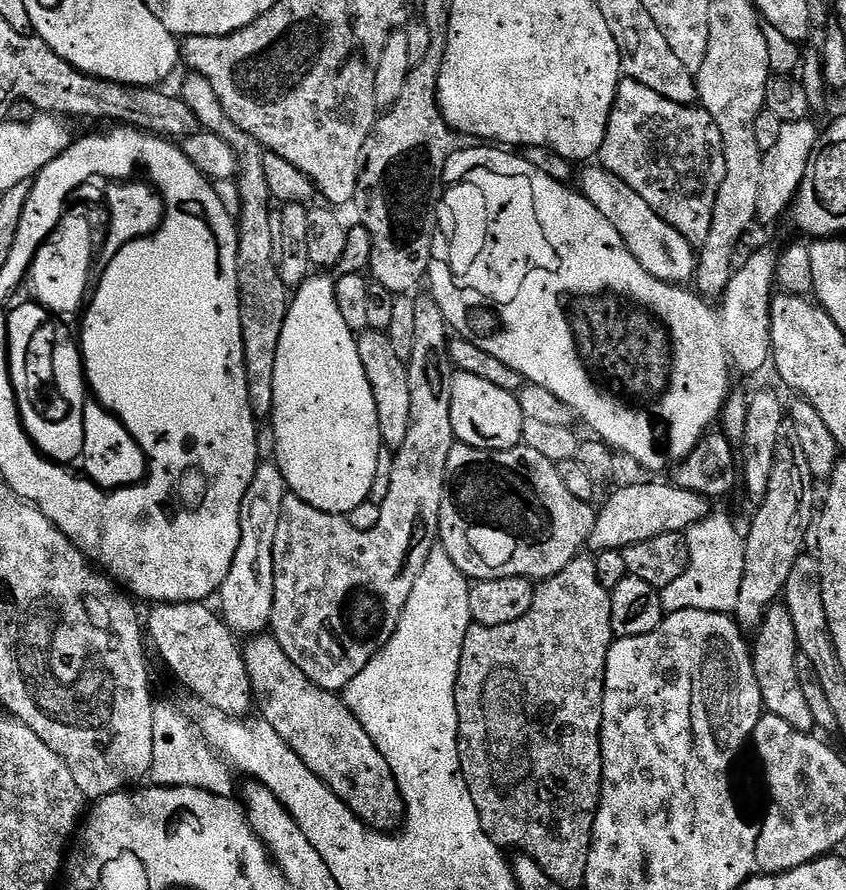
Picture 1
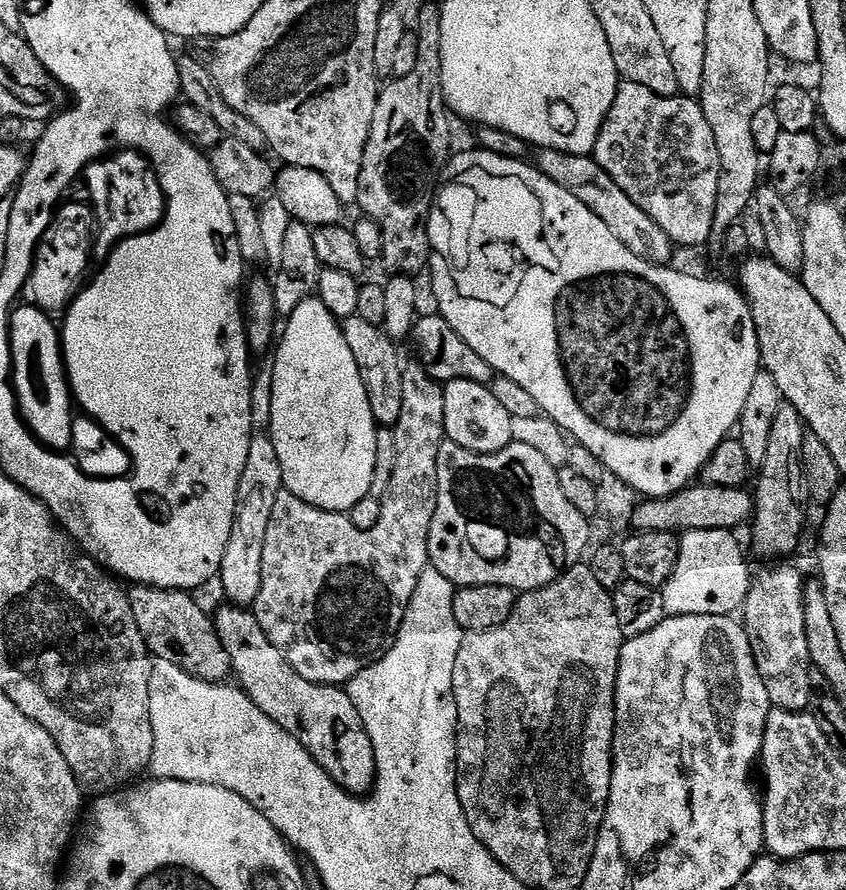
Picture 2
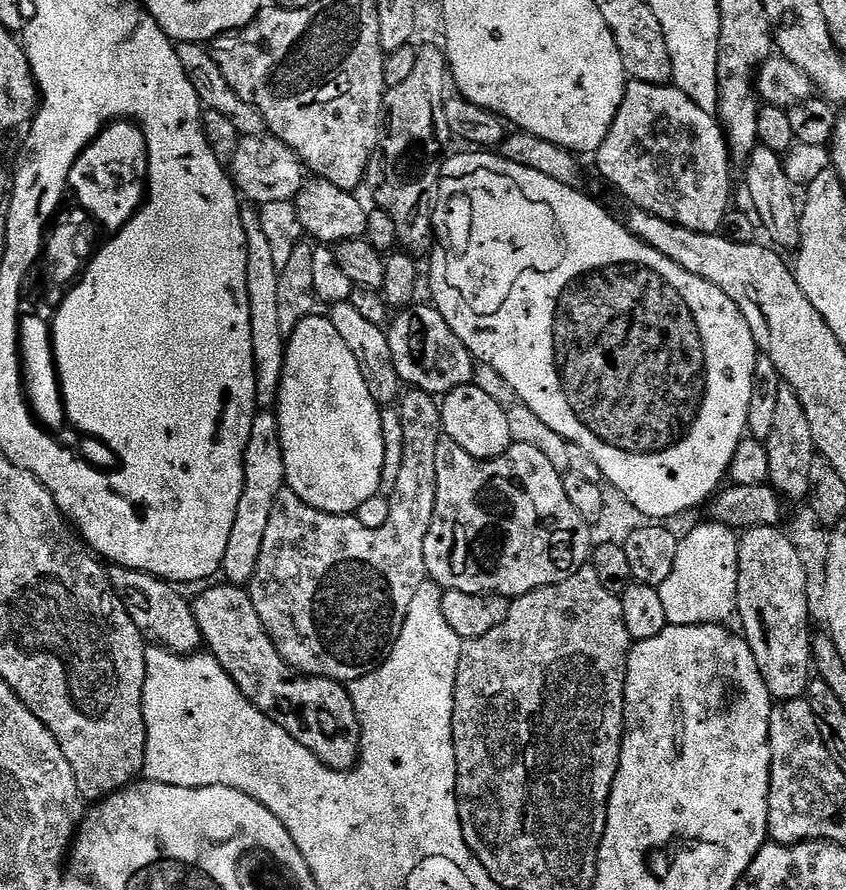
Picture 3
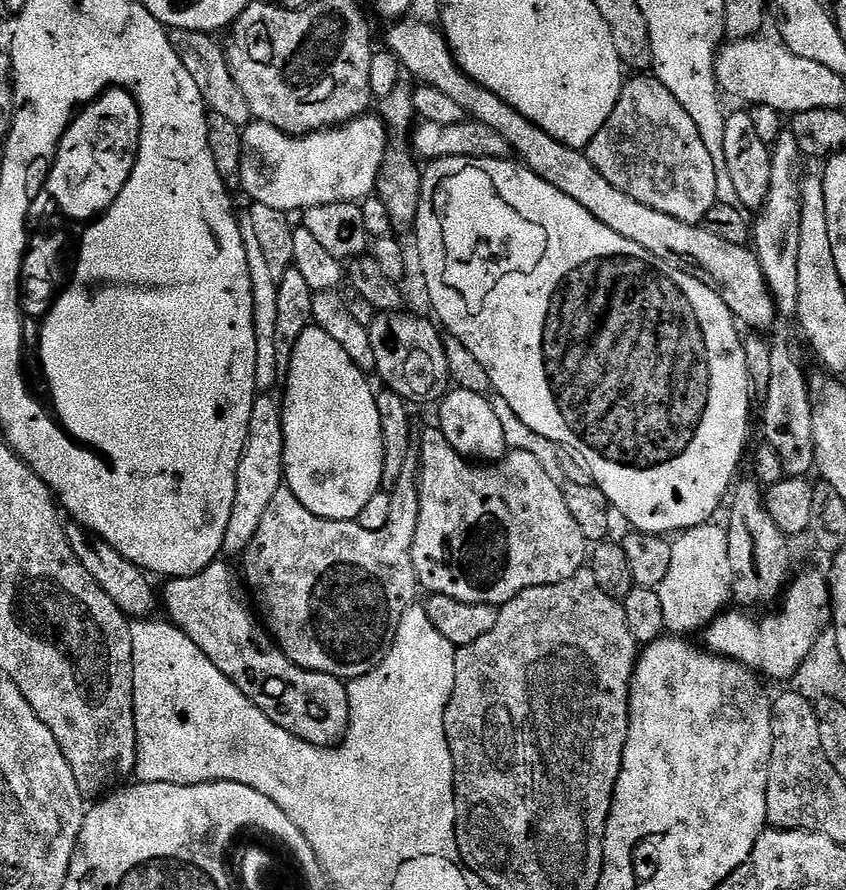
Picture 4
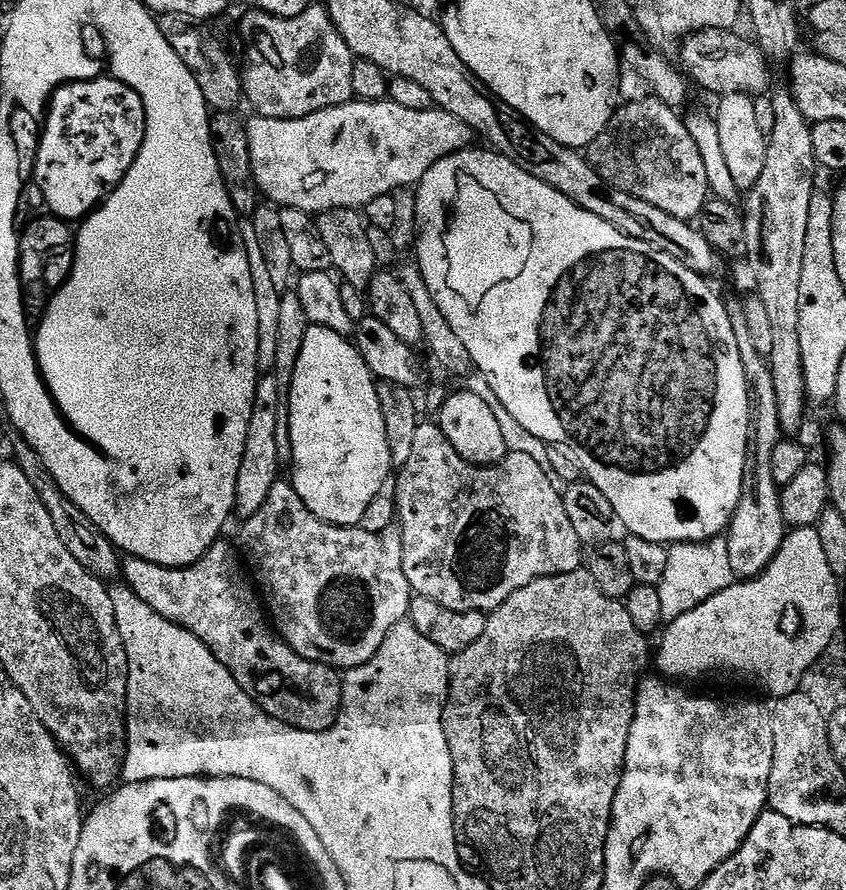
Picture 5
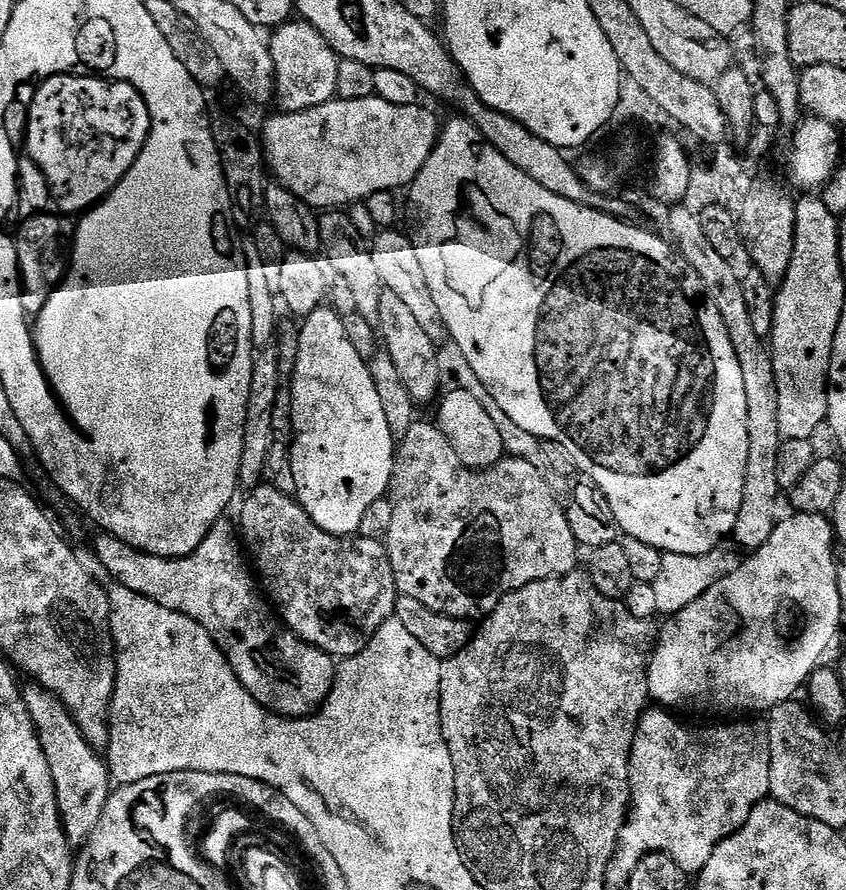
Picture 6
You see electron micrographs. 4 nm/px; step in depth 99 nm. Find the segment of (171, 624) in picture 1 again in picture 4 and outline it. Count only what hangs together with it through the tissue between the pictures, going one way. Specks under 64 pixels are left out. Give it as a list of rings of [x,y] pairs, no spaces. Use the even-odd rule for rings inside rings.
[[[65,523],[64,533],[66,542],[70,542],[70,550],[74,550],[74,558],[78,558],[78,562],[82,562],[86,570],[90,570],[90,578],[94,578],[94,582],[98,582],[98,586],[102,586],[102,590],[110,594],[110,598],[124,611],[125,616],[148,618],[155,613],[152,611],[158,608],[158,592],[157,589],[156,592],[152,589],[152,584],[148,581],[151,580],[149,573],[139,568],[134,562],[127,560],[122,554],[118,554],[114,546],[110,546],[81,524]]]

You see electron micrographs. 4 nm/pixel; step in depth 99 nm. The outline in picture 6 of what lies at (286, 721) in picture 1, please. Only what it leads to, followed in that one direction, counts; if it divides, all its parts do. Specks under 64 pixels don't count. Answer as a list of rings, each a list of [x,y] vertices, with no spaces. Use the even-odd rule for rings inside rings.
[[[228,518],[220,519],[210,530],[210,534],[206,534],[202,546],[198,546],[198,550],[188,556],[167,560],[164,556],[146,554],[122,542],[122,538],[107,534],[100,534],[96,544],[94,543],[94,551],[98,562],[106,566],[113,581],[134,590],[134,594],[142,594],[142,598],[158,602],[158,606],[166,606],[166,610],[174,610],[201,624],[210,634],[210,638],[220,647],[221,654],[230,662],[234,674],[242,682],[245,690],[268,711],[289,718],[310,716],[332,692],[338,671],[337,661],[327,652],[310,646],[305,640],[299,640],[273,611],[250,571],[237,525],[233,521],[231,524]]]

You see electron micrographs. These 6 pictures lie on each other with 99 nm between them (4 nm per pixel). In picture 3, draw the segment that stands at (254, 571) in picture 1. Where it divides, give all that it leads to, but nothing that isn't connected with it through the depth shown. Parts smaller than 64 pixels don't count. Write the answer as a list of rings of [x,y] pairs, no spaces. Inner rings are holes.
[[[257,411],[250,426],[250,442],[244,455],[242,498],[238,498],[238,514],[234,514],[234,527],[230,529],[230,542],[224,555],[222,576],[227,583],[244,586],[251,580],[254,566],[258,566],[258,554],[262,550],[262,534],[266,534],[270,510],[274,510],[274,498],[278,498],[285,486],[282,442],[275,411]]]

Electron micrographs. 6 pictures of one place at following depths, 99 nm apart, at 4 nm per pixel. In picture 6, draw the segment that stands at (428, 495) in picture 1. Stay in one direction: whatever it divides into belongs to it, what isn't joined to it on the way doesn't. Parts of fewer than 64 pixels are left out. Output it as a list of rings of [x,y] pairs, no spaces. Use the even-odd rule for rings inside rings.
[[[267,482],[257,484],[255,488],[247,493],[247,495],[248,497],[245,498],[244,505],[240,508],[238,532],[242,537],[243,547],[246,549],[251,563],[254,565],[255,575],[258,577],[259,583],[262,585],[267,599],[278,609],[280,619],[287,624],[288,629],[290,629],[299,640],[305,640],[310,646],[314,646],[318,650],[327,652],[328,655],[333,658],[357,656],[362,650],[366,650],[366,646],[374,638],[376,631],[379,630],[387,620],[393,619],[396,610],[396,597],[398,593],[396,591],[396,579],[394,578],[392,563],[388,557],[387,547],[378,540],[365,540],[361,538],[351,540],[342,536],[335,536],[326,530],[322,530],[314,521],[312,521],[310,514],[306,514],[306,510],[300,505],[300,501],[296,499],[295,495],[283,493],[282,490],[276,489]]]

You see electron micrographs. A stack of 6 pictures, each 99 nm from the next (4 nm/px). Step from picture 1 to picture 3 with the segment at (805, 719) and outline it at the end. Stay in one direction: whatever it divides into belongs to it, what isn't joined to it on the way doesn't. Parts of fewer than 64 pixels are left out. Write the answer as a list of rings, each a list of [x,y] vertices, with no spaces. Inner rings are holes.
[[[779,527],[745,528],[739,533],[738,539],[740,545],[738,546],[738,594],[735,615],[738,620],[740,616],[740,624],[744,627],[743,638],[754,654],[754,662],[758,662],[762,682],[766,682],[766,690],[770,690],[773,701],[799,700],[808,691],[810,671],[814,664],[813,633],[808,632],[810,621],[806,602],[806,570],[786,531]]]

